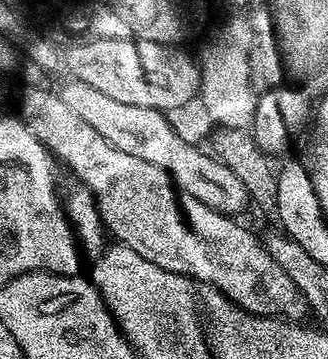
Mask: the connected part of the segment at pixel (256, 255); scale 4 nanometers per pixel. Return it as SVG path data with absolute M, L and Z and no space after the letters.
M44 86L40 87L29 87L28 90L26 90L26 95L22 97L21 99L21 111L19 110L20 118L24 119L25 124L28 125L28 127L31 129L31 133L35 133L35 137L39 137L39 141L42 145L45 146L48 151L50 151L51 154L53 154L58 161L60 161L68 170L75 176L75 178L81 182L84 187L86 187L87 190L93 195L93 201L97 205L97 211L100 213L101 221L105 225L106 230L113 236L113 234L118 238L116 239L122 246L129 247L131 249L134 249L135 253L139 254L141 257L143 257L144 260L150 261L151 264L159 266L161 269L167 270L167 272L171 273L179 273L181 276L189 276L192 279L198 279L199 281L203 281L207 285L211 285L215 289L219 289L222 291L226 297L229 298L231 302L233 302L235 305L239 305L241 308L243 308L247 313L251 313L252 315L272 315L274 317L284 317L290 321L301 321L304 320L306 316L310 314L309 306L307 305L307 301L303 297L303 293L300 291L299 288L295 285L295 281L291 281L291 277L287 277L287 273L285 270L283 270L282 267L279 265L279 261L275 261L275 257L271 257L271 253L267 253L267 249L265 248L264 242L259 238L257 239L257 235L253 231L248 231L247 228L244 227L243 224L237 223L241 222L238 221L236 218L230 217L228 215L224 215L223 213L219 213L215 209L211 209L207 205L203 205L203 201L195 201L195 197L191 197L190 195L182 193L177 184L174 183L172 177L169 176L167 172L165 172L163 169L159 169L159 165L151 165L151 161L143 161L143 157L130 157L128 153L123 153L120 151L120 149L115 149L115 145L111 145L111 141L107 141L103 137L99 137L99 133L95 133L95 129L91 129L91 125L87 125L87 121L83 121L83 117L79 117L79 113L74 113L72 109L69 108L64 101L62 101L60 94L56 90L53 91L45 91L46 88Z

